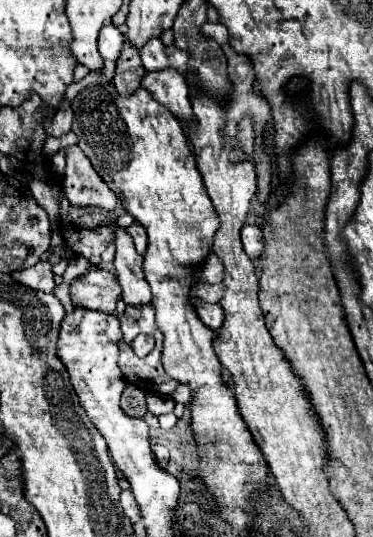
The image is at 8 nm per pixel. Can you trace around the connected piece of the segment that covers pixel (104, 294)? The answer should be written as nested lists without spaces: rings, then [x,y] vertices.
[[[93,270],[71,284],[71,300],[75,306],[115,314],[115,304],[121,298],[121,286],[113,272]]]

